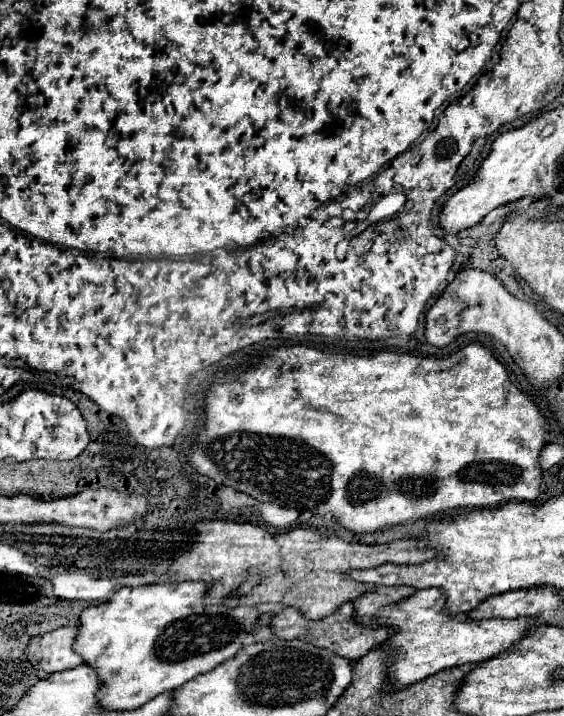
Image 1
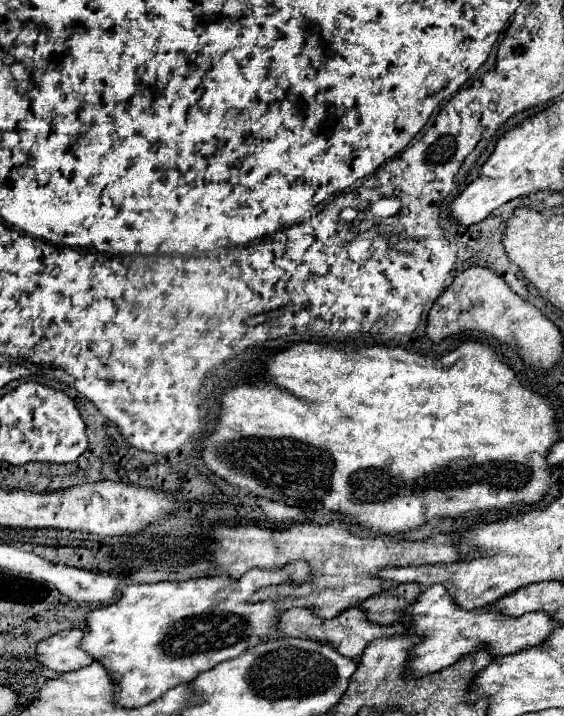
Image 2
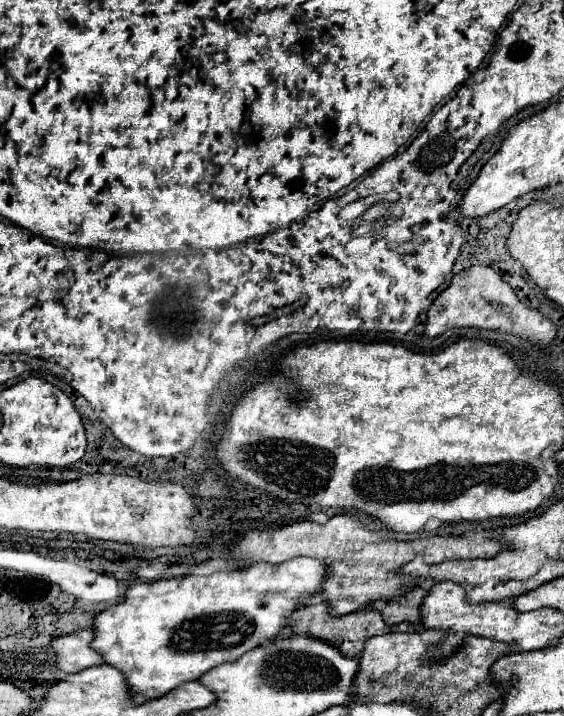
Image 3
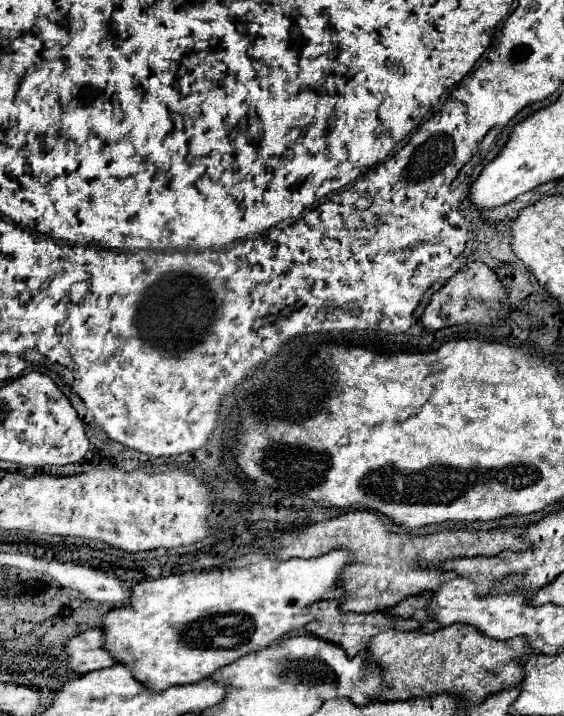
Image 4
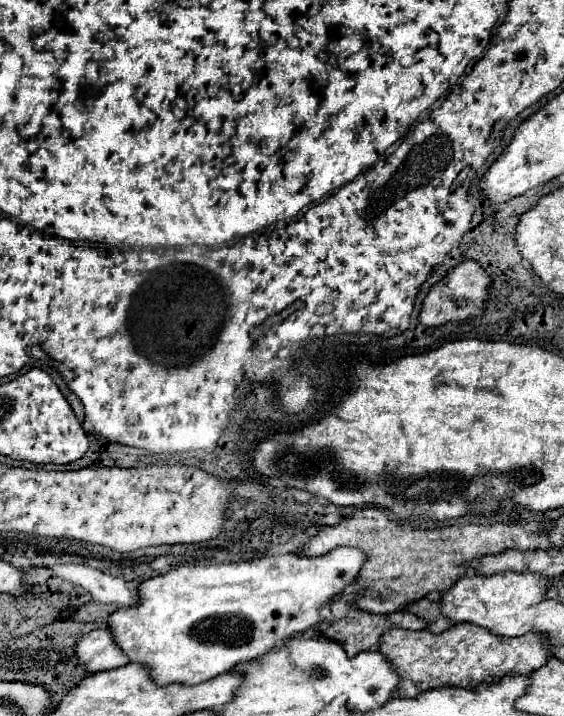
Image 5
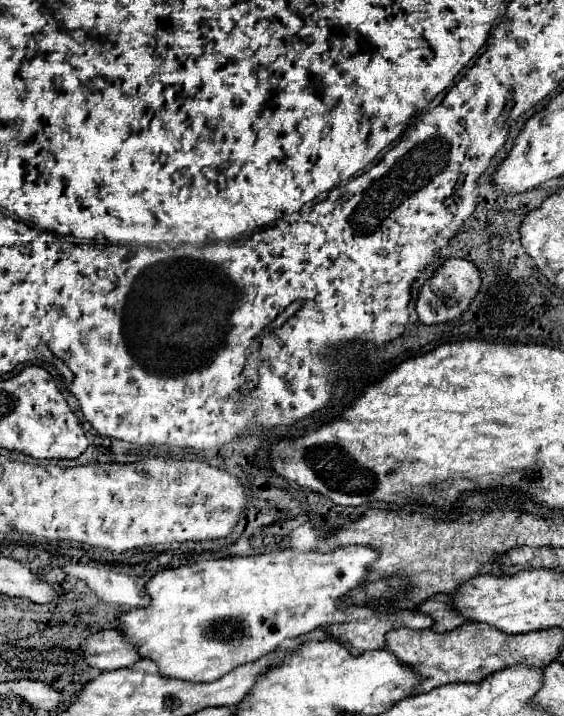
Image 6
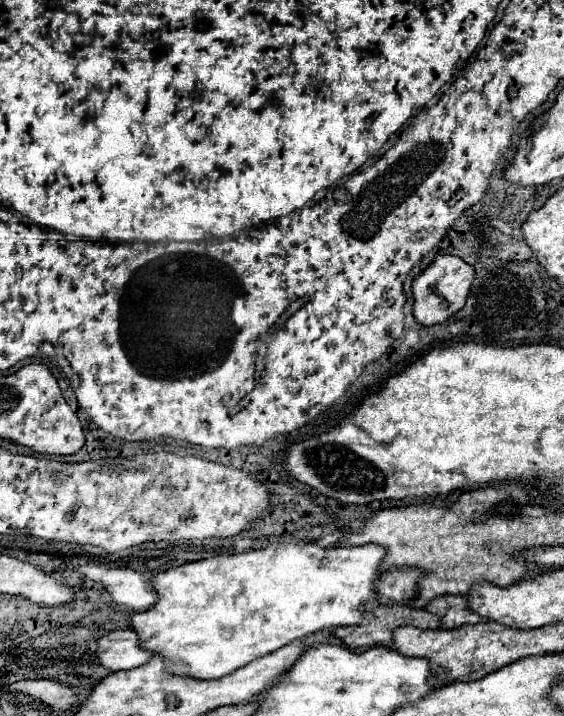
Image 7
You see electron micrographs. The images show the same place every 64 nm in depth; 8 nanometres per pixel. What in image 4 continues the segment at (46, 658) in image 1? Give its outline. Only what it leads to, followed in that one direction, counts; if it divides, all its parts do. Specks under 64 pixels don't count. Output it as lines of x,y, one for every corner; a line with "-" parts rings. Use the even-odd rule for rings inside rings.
86,630
78,636
72,636
64,644
68,654
68,668
84,674
100,668
110,668
116,662
112,656
102,648
102,630

